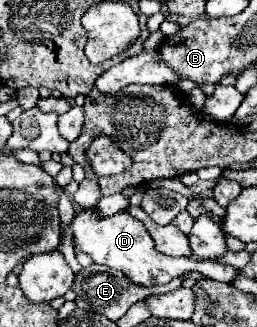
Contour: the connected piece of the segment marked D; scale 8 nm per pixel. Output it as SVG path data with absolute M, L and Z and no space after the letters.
M79 209L75 211L75 217L69 229L73 233L73 247L77 251L87 253L93 259L93 263L103 263L123 271L137 285L151 287L151 285L169 283L171 279L183 275L185 271L197 271L205 277L211 277L223 283L233 283L239 273L233 265L223 265L217 261L193 261L189 257L167 257L159 253L145 225L141 225L141 221L135 221L135 217L131 217L127 211L123 213L119 211L111 217L103 217L97 209Z

